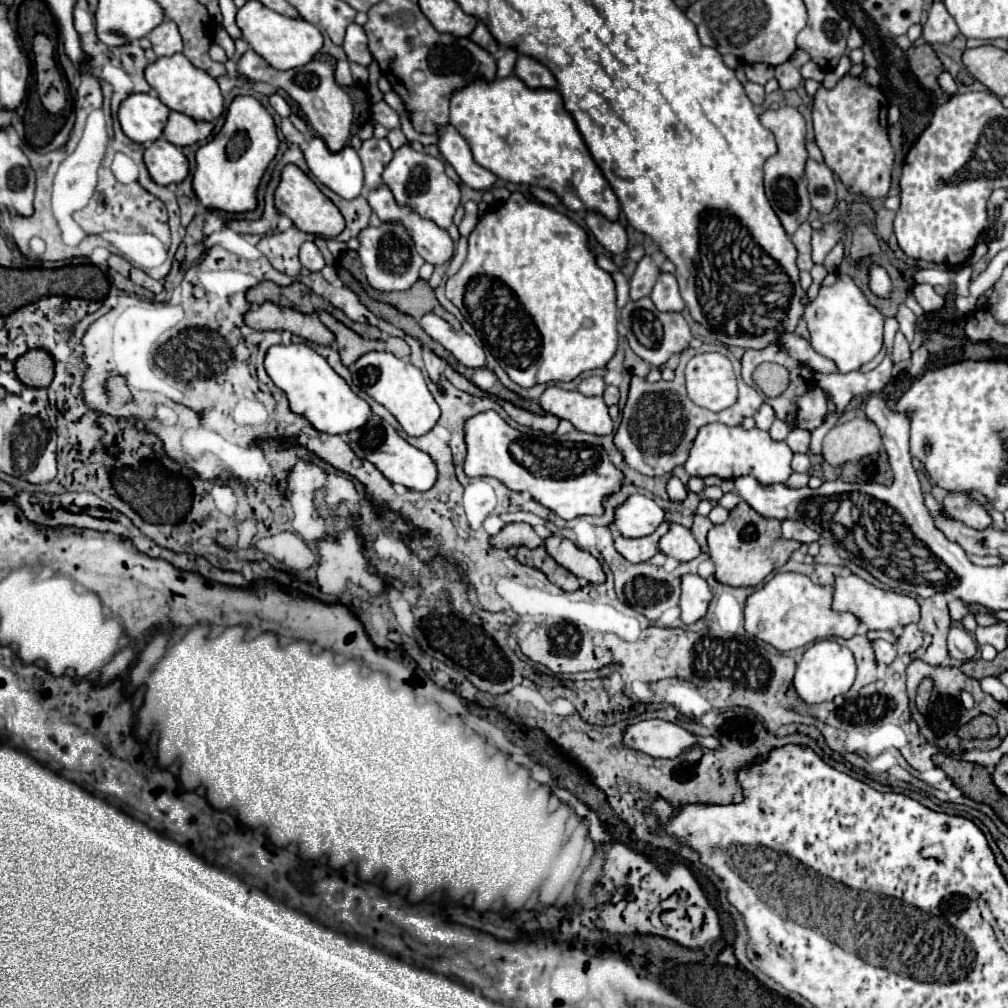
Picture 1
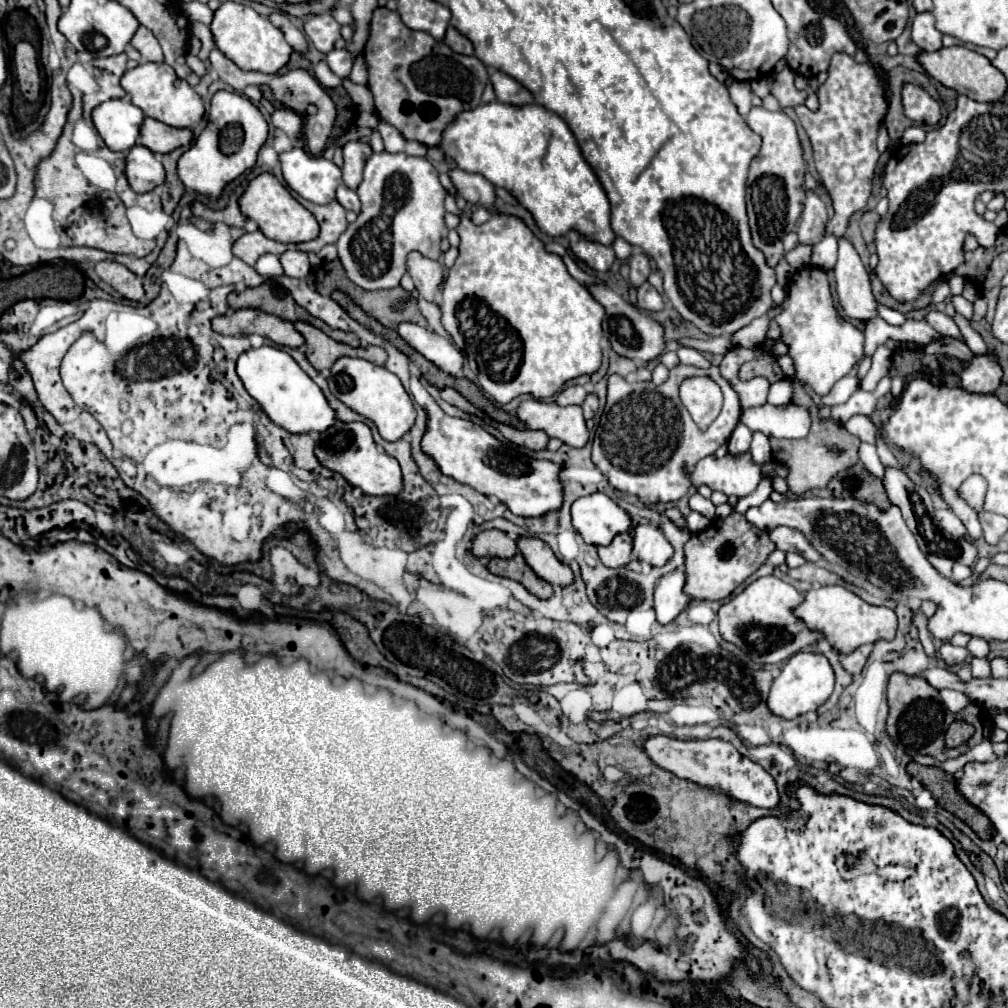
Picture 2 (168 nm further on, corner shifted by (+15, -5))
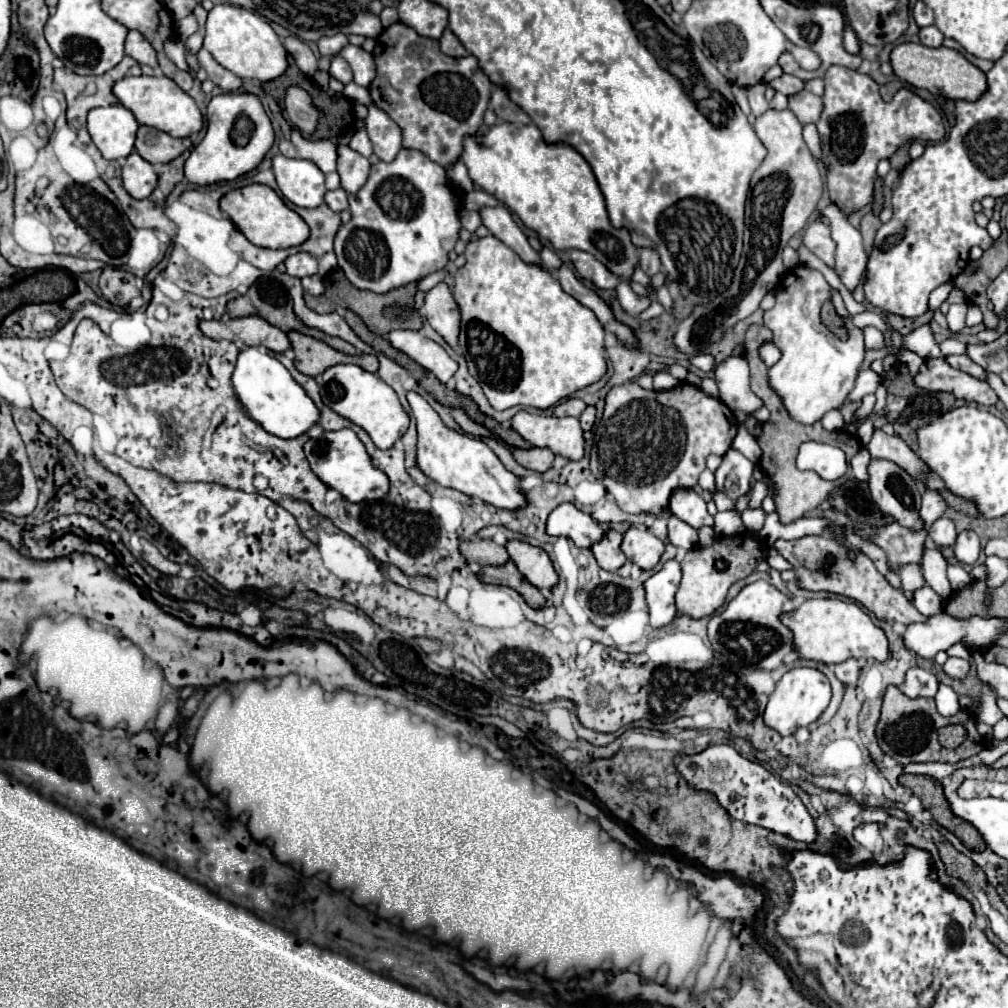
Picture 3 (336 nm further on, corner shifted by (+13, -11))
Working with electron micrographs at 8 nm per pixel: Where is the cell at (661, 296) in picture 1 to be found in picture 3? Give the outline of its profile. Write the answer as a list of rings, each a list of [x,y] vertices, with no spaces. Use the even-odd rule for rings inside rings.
[[[624,280],[616,286],[616,292],[618,292],[618,300],[620,300],[622,308],[628,314],[632,314],[632,316],[638,316],[642,310],[646,310],[650,306],[650,296],[638,296],[638,294],[634,294],[630,290],[628,282],[624,282]]]

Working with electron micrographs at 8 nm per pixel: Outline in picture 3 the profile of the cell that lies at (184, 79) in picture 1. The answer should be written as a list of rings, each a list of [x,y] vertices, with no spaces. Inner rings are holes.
[[[126,76],[114,84],[114,94],[130,112],[134,112],[140,124],[168,132],[174,138],[186,138],[200,132],[204,126],[202,112],[196,102],[168,76]]]

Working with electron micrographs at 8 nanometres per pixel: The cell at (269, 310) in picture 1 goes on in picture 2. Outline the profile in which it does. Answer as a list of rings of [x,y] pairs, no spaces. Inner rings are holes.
[[[244,308],[244,310],[236,310],[234,314],[212,318],[212,330],[226,336],[260,334],[264,338],[270,338],[278,346],[290,346],[290,348],[298,348],[304,344],[302,334],[294,328],[292,322],[280,320],[278,316],[252,308]]]

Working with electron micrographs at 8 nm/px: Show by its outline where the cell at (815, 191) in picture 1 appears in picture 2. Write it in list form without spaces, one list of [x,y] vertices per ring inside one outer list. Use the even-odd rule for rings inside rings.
[[[808,190],[806,192],[806,202],[804,202],[804,212],[800,218],[798,226],[798,240],[802,244],[818,244],[826,234],[826,224],[828,224],[828,212],[826,204],[822,198]]]

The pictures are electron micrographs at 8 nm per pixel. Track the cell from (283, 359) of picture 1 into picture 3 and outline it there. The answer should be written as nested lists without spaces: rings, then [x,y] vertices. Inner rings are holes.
[[[264,346],[246,348],[240,352],[236,370],[232,374],[232,386],[238,394],[238,400],[244,412],[256,420],[266,432],[278,438],[296,438],[306,434],[320,420],[320,410],[308,396],[308,392],[292,378],[292,374],[270,356],[270,350]]]

